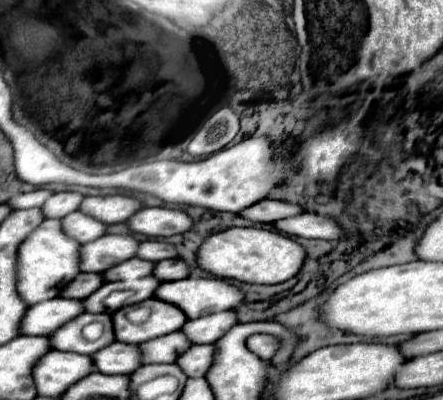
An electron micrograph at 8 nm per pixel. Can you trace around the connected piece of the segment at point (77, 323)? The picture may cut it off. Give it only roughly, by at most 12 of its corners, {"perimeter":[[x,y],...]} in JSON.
{"perimeter":[[80,314],[50,348],[94,354],[114,342],[110,314]]}

